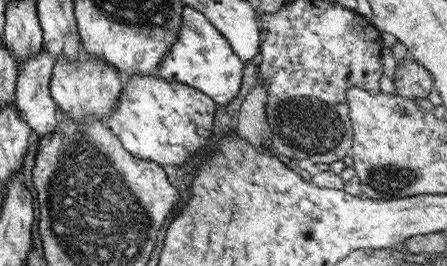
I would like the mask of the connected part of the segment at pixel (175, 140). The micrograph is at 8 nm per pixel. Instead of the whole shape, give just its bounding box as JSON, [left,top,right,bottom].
[107,75,215,169]

